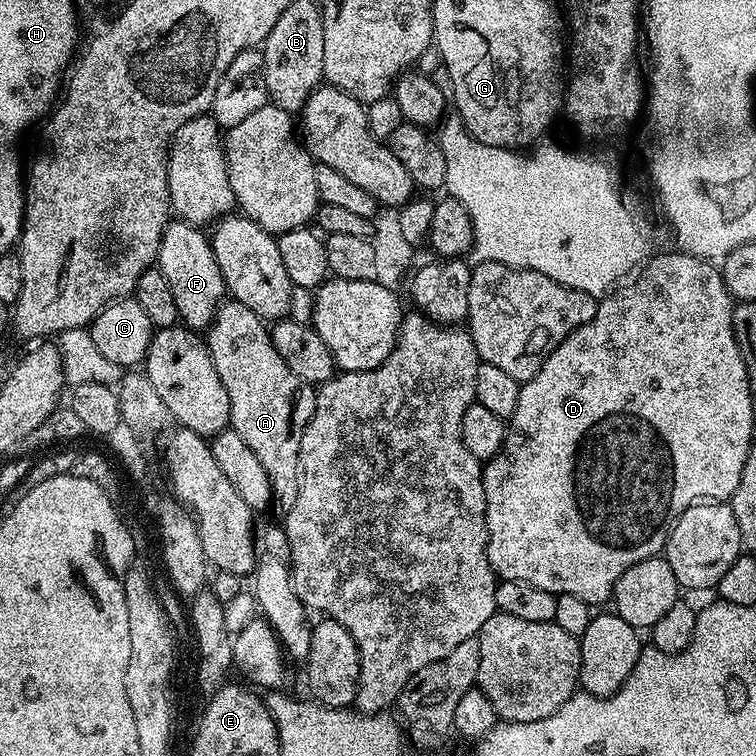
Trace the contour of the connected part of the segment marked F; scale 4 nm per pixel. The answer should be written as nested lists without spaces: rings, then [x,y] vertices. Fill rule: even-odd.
[[[173,219],[162,234],[156,264],[174,293],[174,303],[178,306],[183,327],[207,329],[226,299],[226,289],[222,270],[218,270],[218,258],[214,258],[212,242],[205,229],[186,220]]]

